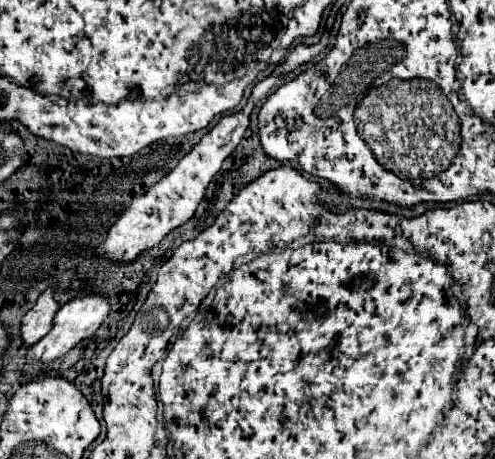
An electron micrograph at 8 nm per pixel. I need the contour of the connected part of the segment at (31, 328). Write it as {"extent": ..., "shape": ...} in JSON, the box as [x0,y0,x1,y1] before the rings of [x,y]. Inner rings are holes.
{"extent":[22,285,60,345],"shape":[[[50,285],[36,301],[36,305],[22,317],[22,339],[28,345],[34,345],[38,339],[42,339],[52,325],[54,313],[60,309],[60,303],[56,301],[58,285]]]}

